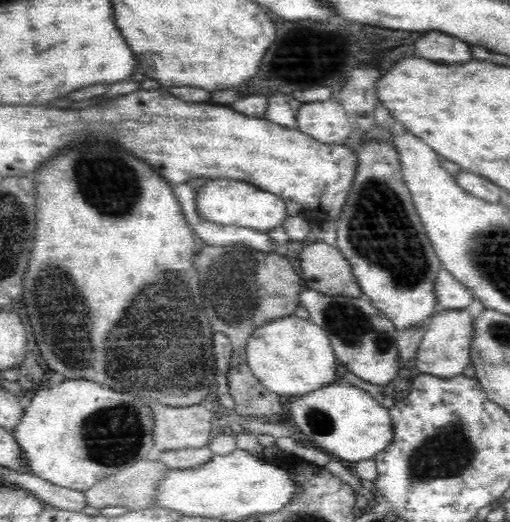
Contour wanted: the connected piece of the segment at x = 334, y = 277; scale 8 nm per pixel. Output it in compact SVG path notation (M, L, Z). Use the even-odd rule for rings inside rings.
M315 242L304 246L299 252L299 265L301 265L301 289L314 291L325 297L363 297L354 277L350 275L349 264L342 259L337 248L323 242Z

